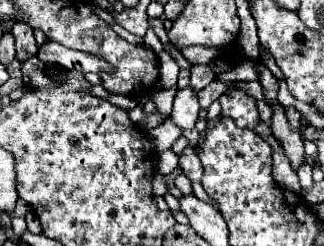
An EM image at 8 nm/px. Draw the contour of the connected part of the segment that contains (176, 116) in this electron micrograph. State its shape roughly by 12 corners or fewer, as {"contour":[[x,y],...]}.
{"contour":[[177,90],[171,120],[181,128],[195,128],[201,110],[197,92]]}

